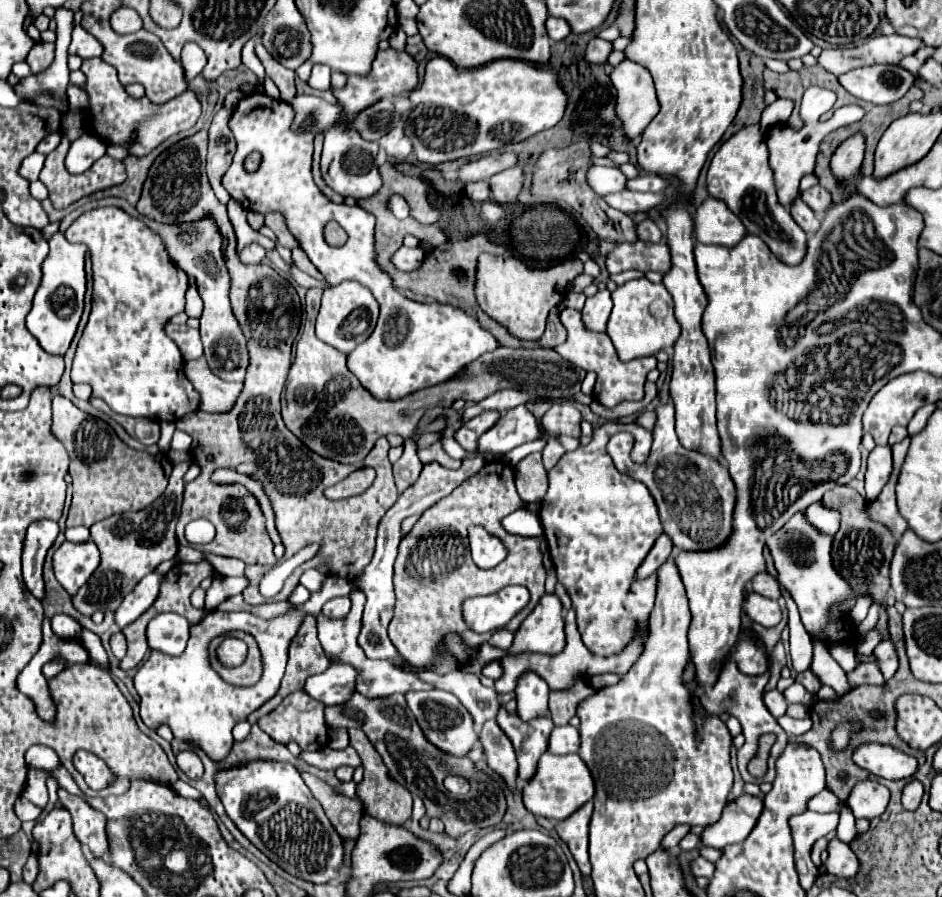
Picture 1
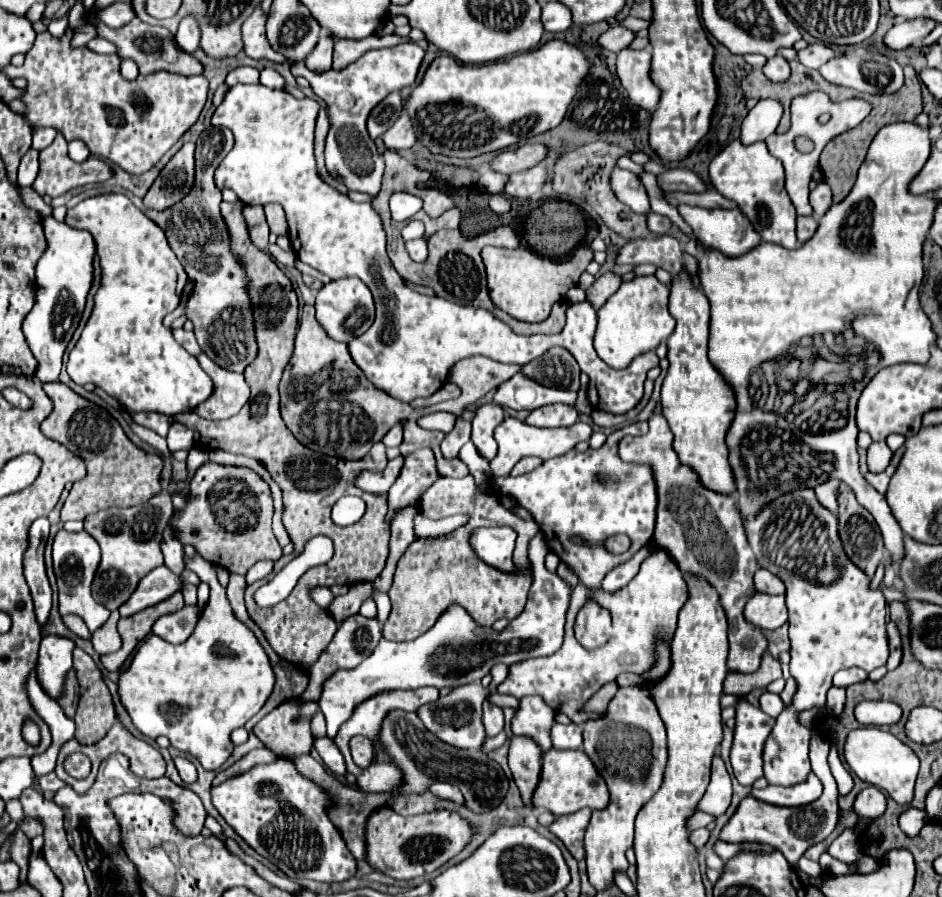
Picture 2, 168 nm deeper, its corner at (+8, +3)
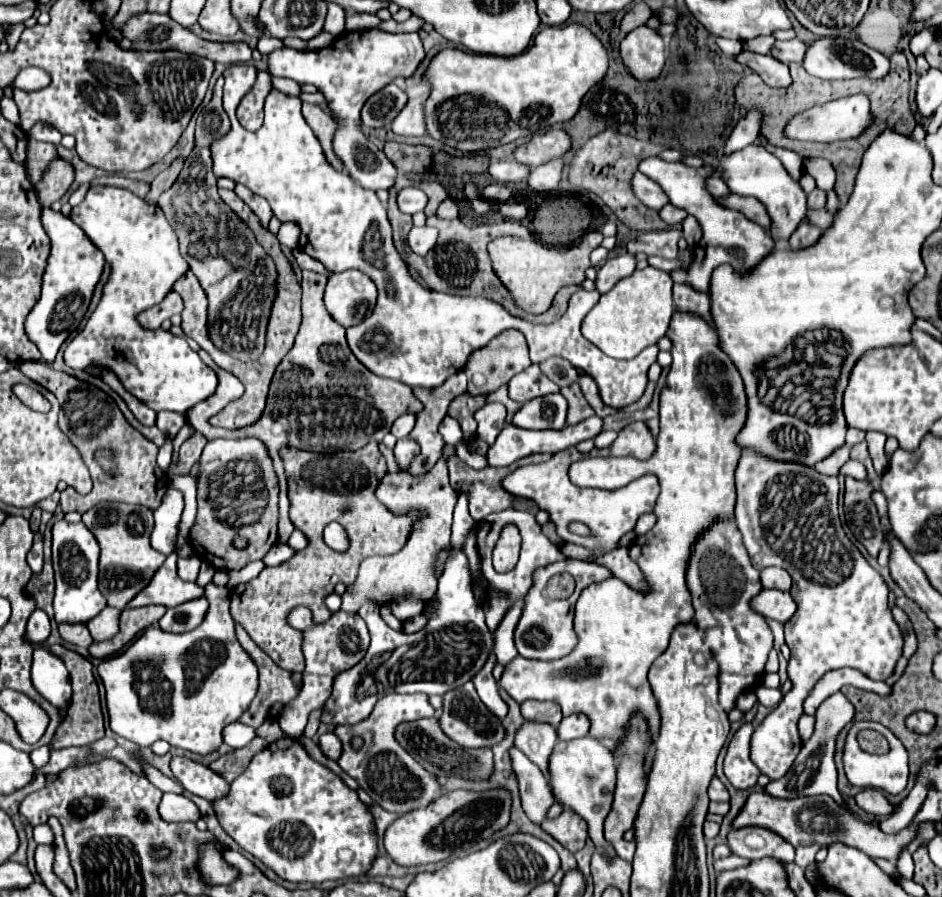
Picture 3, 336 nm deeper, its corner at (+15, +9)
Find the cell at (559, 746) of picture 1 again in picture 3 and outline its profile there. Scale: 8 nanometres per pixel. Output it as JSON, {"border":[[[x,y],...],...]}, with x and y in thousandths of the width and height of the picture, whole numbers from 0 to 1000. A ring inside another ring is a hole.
{"border":[[[608,796],[596,803],[596,807],[591,809],[591,818],[593,825],[610,825],[610,823],[619,823],[625,818],[625,800],[621,800],[621,796]]]}

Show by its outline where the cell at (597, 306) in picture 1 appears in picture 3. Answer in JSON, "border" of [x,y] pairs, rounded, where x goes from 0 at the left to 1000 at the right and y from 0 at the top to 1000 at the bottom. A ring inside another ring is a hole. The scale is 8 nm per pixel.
{"border":[[[657,283],[653,288],[646,288],[636,301],[634,301],[634,323],[638,328],[646,326],[649,319],[653,319],[659,310],[670,308],[674,303],[676,290],[674,283]]]}

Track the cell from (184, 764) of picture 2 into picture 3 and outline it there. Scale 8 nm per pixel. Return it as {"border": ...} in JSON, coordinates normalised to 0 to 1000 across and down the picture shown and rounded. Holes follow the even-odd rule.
{"border":[[[184,845],[182,858],[184,865],[196,876],[196,881],[222,894],[228,894],[230,890],[239,890],[239,885],[243,885],[243,872],[239,872],[239,867],[235,867],[222,854],[215,854],[201,845]]]}

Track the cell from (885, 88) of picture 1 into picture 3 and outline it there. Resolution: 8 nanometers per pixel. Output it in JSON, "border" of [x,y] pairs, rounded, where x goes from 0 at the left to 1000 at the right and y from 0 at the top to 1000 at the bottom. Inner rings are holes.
{"border":[[[867,42],[859,47],[852,76],[872,89],[897,89],[897,87],[937,87],[944,80],[944,65],[939,65],[935,58],[925,56],[923,51],[914,49],[906,42]]]}

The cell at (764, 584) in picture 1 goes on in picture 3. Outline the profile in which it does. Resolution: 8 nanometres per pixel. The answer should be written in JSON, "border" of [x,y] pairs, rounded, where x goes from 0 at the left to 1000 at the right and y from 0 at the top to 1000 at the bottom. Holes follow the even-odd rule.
{"border":[[[812,633],[812,635],[808,635],[808,651],[810,651],[810,656],[838,658],[840,642],[831,633]]]}

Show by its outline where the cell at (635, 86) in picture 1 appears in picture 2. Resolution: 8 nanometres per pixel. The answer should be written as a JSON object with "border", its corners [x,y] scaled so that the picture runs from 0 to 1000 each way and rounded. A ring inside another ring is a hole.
{"border":[[[662,54],[656,58],[654,67],[654,85],[658,94],[662,94],[662,100],[667,103],[671,116],[684,120],[686,125],[692,125],[701,109],[699,98],[692,94],[688,85],[690,65],[690,56]]]}

